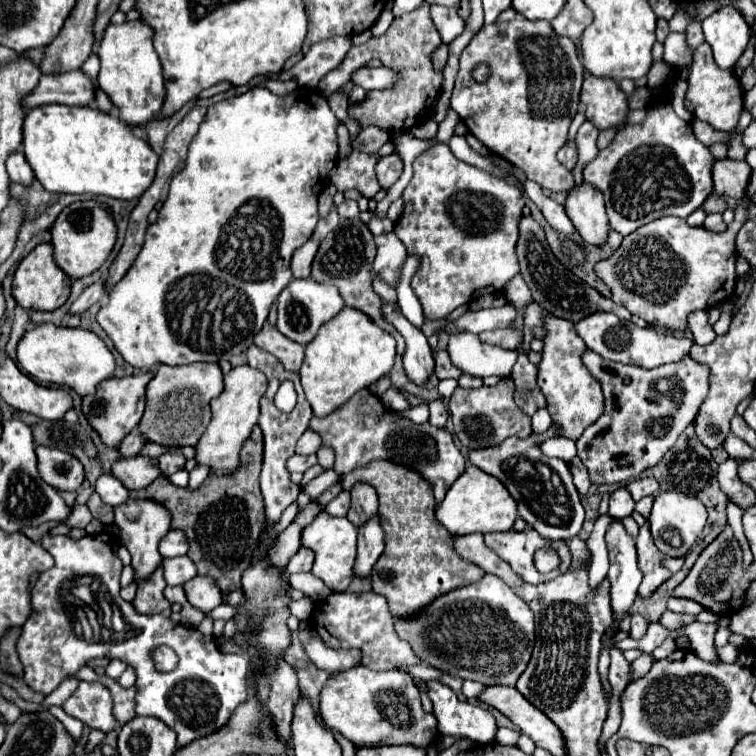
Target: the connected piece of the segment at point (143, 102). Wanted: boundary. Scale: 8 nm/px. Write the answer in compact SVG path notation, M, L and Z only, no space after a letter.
M142 19L124 21L118 25L114 23L108 25L102 43L98 47L98 57L100 57L98 85L118 107L118 117L130 127L150 123L154 115L162 109L166 95L162 83L162 67L152 45L152 35L154 29L146 25Z

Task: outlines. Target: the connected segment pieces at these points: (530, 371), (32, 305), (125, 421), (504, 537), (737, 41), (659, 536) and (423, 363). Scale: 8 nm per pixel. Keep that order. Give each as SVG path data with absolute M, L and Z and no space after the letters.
M522 343L518 345L518 361L512 369L510 379L516 385L514 391L514 401L516 405L526 413L526 415L534 415L538 409L546 407L546 399L544 395L538 391L538 383L536 383L536 365L532 365L522 349Z
M42 243L34 247L18 265L14 273L14 283L12 283L12 295L16 303L24 309L36 309L36 311L54 311L62 307L70 295L70 285L72 279L56 265L54 261L54 247L50 243Z
M136 373L128 377L112 377L98 385L96 395L82 397L82 413L92 425L92 429L100 435L102 443L106 447L118 447L120 441L140 423L144 413L144 397L146 397L146 385L152 379L150 373Z
M528 527L522 533L518 533L514 529L504 531L504 533L486 533L484 541L494 553L498 553L506 563L510 563L510 567L514 567L514 571L518 575L522 575L522 579L526 579L528 583L546 583L546 581L550 581L550 573L540 573L534 567L534 553L538 549L552 547L552 549L558 551L560 565L554 571L566 573L568 565L572 561L566 543L550 543L550 541L542 539L538 535L538 531L534 531L532 527Z
M724 5L702 21L702 29L718 67L732 69L750 41L750 26L744 17L732 5Z
M662 491L654 497L654 507L650 511L648 523L652 531L654 545L666 555L666 557L684 557L692 545L698 541L706 527L706 507L690 495L684 495L680 491Z
M384 301L382 315L406 341L406 351L402 355L406 375L416 385L424 385L428 381L430 373L434 371L434 355L432 355L432 349L428 345L426 335L418 327L414 327L412 323L406 321L406 317L402 315L402 311L396 303Z

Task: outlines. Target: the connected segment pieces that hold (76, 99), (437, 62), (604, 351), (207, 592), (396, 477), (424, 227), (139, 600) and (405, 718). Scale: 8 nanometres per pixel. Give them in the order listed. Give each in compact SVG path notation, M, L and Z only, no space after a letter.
M66 71L62 75L42 75L32 93L22 99L26 109L34 105L92 105L96 85L82 71Z
M442 43L434 53L432 53L432 65L436 71L442 71L444 65L446 65L446 59L448 59L448 45Z
M596 311L576 323L576 333L582 337L586 347L594 353L598 353L604 359L610 361L622 361L630 363L642 369L654 369L664 363L676 363L684 359L690 353L690 347L694 345L692 339L686 337L674 337L670 333L660 333L654 327L638 327L632 321L622 321L614 313Z
M194 577L184 585L186 597L188 601L200 609L202 613L212 611L214 607L218 607L222 603L222 593L218 583L214 583L214 579L210 577Z
M376 459L366 467L342 475L340 483L344 491L350 491L356 483L368 483L378 493L378 515L386 537L386 549L374 565L370 581L372 591L388 599L394 617L410 617L410 613L414 615L414 611L420 611L430 599L436 599L454 587L462 587L462 583L476 583L482 579L484 571L456 553L454 537L436 521L432 485L418 471L386 459Z
M436 143L416 157L414 177L402 197L404 209L400 219L394 223L394 233L408 253L422 257L422 265L418 275L414 275L412 285L426 319L442 319L456 307L474 301L478 295L502 293L508 279L518 273L520 267L514 247L518 241L518 219L522 217L524 207L524 197L518 187L456 159L446 143Z
M162 567L150 577L150 583L142 583L142 587L138 587L136 599L132 601L134 609L138 613L144 615L164 615L170 617L170 603L164 597L164 575L162 575Z
M354 667L350 671L330 677L320 693L320 715L326 727L340 731L356 747L428 747L438 737L436 717L432 713L424 715L414 679L398 669L372 671L368 667Z

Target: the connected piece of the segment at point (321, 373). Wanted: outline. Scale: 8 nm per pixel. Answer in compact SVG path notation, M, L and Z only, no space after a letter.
M348 307L342 311L342 315L338 315L338 319L334 319L334 323L326 323L326 327L318 331L318 339L308 343L304 349L306 359L300 367L300 377L306 399L310 401L316 417L334 413L362 387L368 387L384 377L392 369L396 357L394 337L380 327L374 327L366 315L350 311Z

